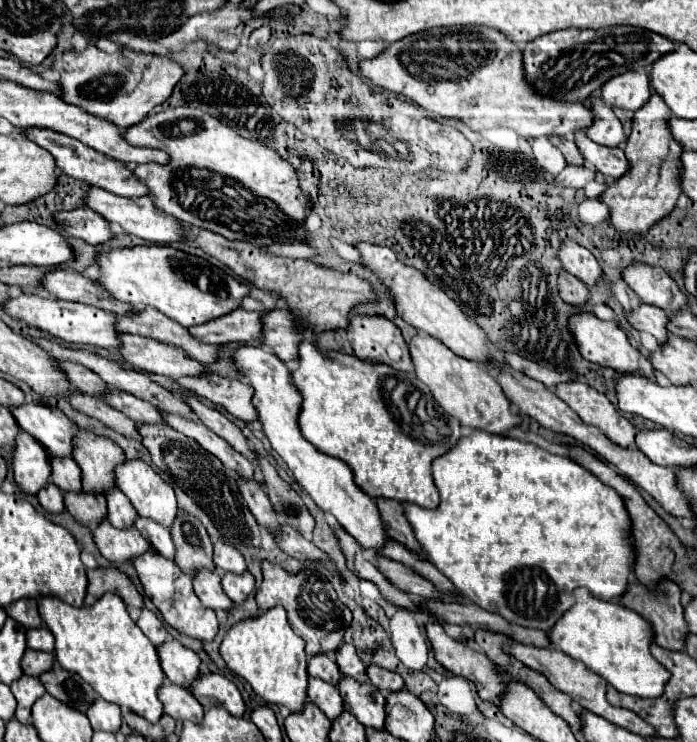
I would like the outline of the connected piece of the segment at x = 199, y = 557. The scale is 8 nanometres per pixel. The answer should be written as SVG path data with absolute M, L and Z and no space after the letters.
M178 511L174 525L170 527L170 535L176 547L174 561L182 571L194 573L198 567L214 567L212 543L200 519Z

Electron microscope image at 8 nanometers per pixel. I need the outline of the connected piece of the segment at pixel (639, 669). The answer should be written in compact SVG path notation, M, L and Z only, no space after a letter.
M576 589L574 597L574 607L564 613L564 617L550 631L552 645L602 675L620 693L660 697L670 673L650 653L650 643L654 639L650 623L620 603L594 597L588 589Z

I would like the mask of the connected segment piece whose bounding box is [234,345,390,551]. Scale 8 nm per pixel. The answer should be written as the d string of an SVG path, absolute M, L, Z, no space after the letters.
M240 347L234 355L234 363L238 365L242 379L252 383L254 387L254 405L258 409L260 423L264 427L264 433L272 445L272 449L286 461L288 469L292 471L294 479L300 483L304 491L314 499L314 503L326 511L332 513L344 531L348 531L364 549L380 551L390 541L386 533L386 525L378 513L378 507L374 499L370 499L358 485L354 483L352 469L336 457L330 457L322 451L318 451L310 441L306 441L300 435L298 415L300 415L300 391L292 387L290 369L274 355L268 353L262 347Z

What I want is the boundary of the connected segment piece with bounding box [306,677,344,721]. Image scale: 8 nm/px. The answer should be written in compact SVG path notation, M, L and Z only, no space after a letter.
M310 677L308 681L310 681L308 683L308 691L306 691L308 693L308 699L312 703L316 703L330 721L334 721L340 715L340 711L344 709L338 689L332 683L320 681L316 677Z

